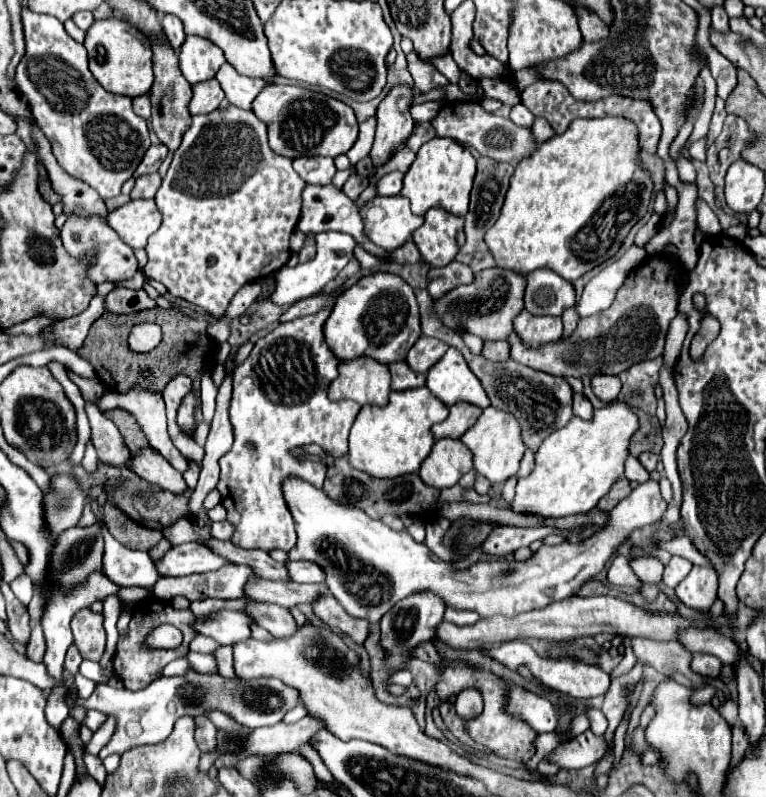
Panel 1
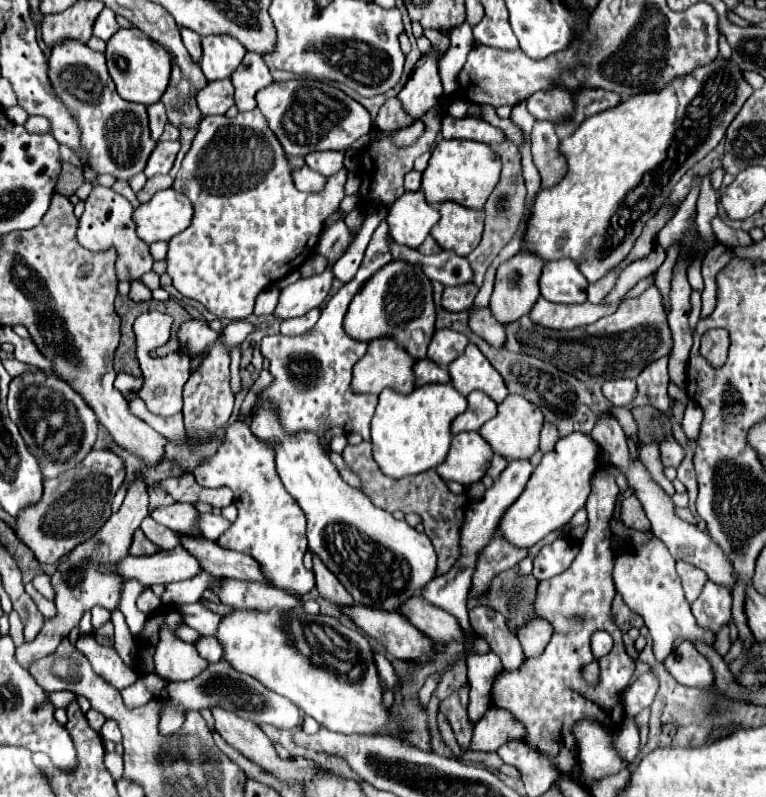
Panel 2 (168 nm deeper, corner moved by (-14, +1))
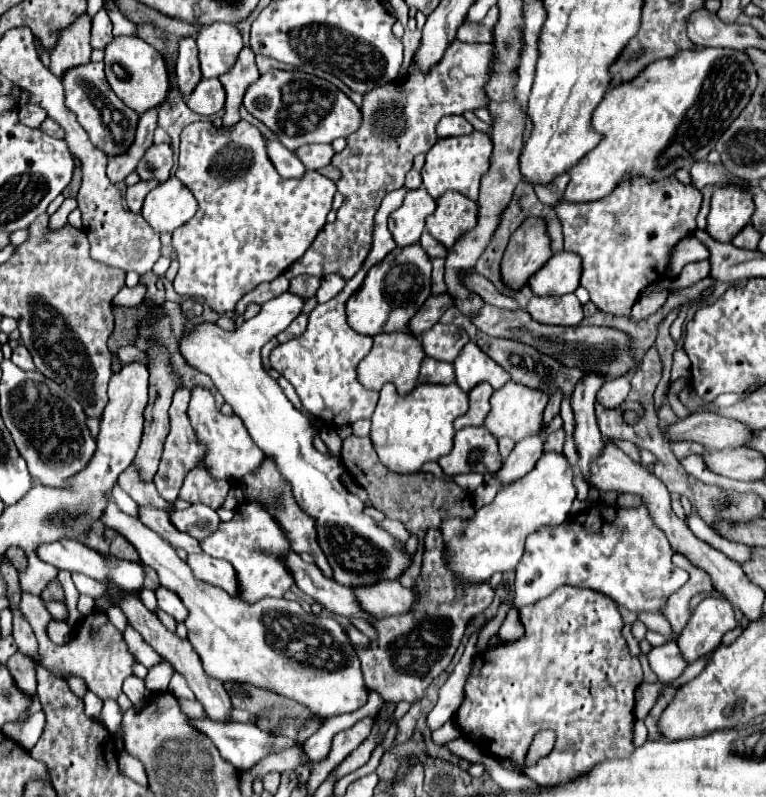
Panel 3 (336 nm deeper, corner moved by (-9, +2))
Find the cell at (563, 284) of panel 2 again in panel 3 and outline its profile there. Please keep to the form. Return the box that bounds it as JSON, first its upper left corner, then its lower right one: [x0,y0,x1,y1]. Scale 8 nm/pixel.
[528,251,582,297]

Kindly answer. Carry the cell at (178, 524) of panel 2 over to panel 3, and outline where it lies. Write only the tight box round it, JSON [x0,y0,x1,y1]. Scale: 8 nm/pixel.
[118,465,172,513]

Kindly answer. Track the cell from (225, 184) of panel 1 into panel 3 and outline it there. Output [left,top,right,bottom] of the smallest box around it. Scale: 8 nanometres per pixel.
[172,121,336,313]

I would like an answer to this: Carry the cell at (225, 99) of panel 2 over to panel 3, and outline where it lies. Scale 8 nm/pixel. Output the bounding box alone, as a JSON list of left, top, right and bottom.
[186,79,226,115]

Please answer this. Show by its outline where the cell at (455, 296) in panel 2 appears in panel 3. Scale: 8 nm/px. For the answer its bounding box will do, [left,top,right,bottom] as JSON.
[408,293,454,337]

